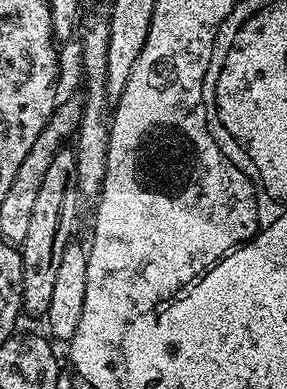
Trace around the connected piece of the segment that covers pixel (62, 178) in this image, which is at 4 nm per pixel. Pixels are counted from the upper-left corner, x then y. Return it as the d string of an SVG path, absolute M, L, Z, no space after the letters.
M66 146L51 158L51 166L47 169L47 175L43 178L43 186L39 189L39 195L35 197L35 207L31 210L31 226L27 226L27 238L23 238L20 244L21 269L23 270L23 294L21 295L21 307L24 315L44 317L51 306L51 293L55 286L55 277L59 270L59 261L63 258L63 250L74 239L73 223L77 220L77 171L75 162L77 157L72 147Z

